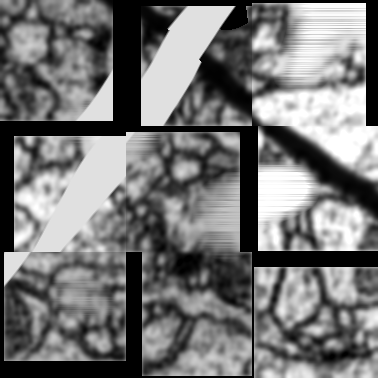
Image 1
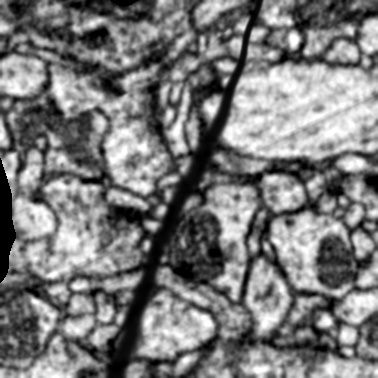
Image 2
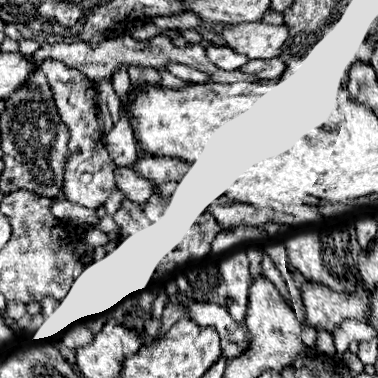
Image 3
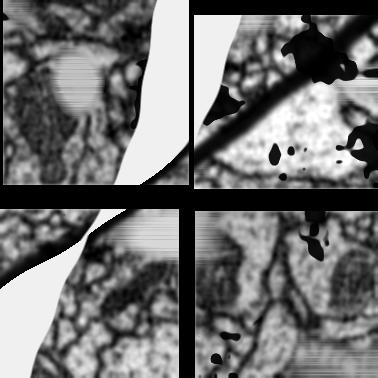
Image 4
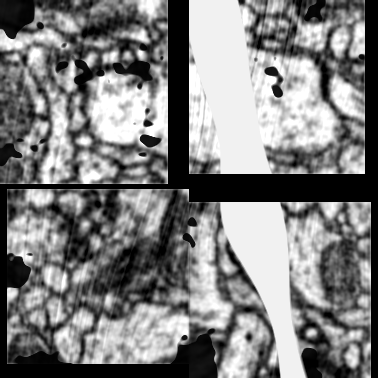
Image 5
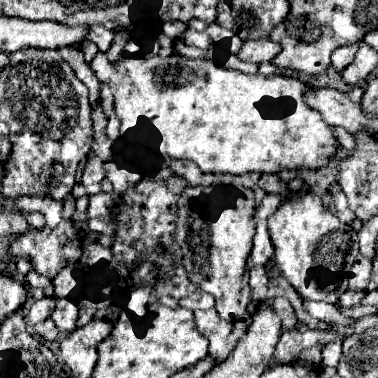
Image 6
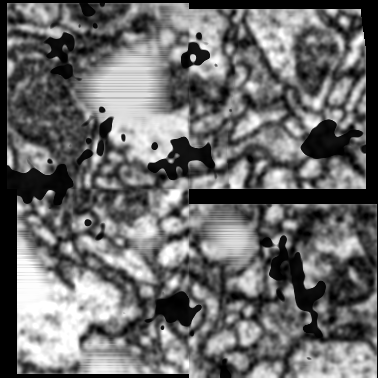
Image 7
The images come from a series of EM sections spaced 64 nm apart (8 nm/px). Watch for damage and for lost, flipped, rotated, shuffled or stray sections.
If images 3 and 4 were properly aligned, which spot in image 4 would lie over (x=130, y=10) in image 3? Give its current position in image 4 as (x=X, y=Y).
(x=140, y=17)

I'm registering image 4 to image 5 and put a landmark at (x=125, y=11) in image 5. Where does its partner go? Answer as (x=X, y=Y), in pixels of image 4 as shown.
(x=145, y=12)

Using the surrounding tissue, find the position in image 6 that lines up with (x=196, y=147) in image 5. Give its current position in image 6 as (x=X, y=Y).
(x=226, y=157)

